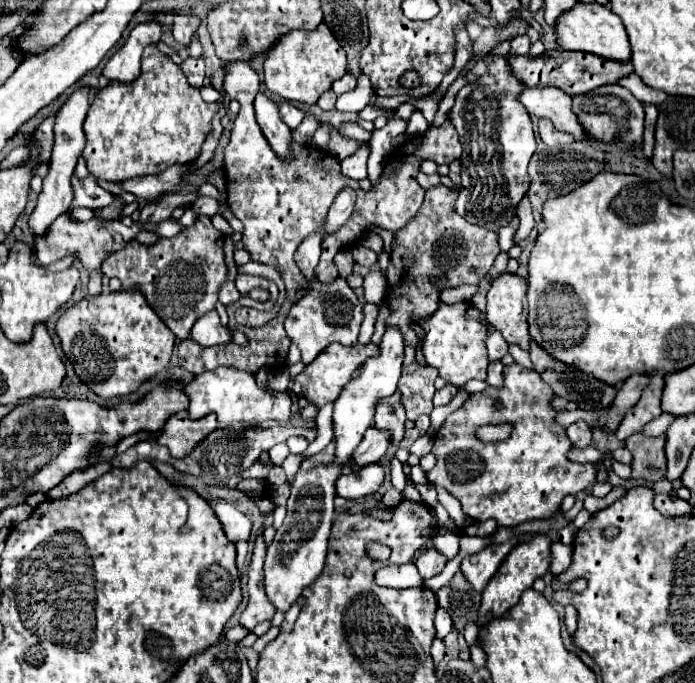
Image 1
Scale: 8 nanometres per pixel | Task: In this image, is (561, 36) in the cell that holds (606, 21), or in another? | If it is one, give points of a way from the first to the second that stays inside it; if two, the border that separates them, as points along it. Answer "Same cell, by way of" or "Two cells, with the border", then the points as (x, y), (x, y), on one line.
Same cell, by way of (600, 19), (578, 39)

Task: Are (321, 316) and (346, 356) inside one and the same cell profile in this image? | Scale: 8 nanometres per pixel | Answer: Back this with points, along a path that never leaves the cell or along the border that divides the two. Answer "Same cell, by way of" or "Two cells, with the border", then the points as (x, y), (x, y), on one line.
Two cells, with the border (306, 364), (312, 363), (330, 343), (338, 342), (345, 346), (352, 346), (357, 342)

